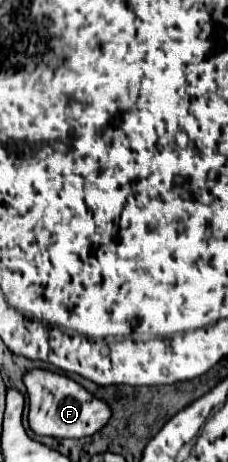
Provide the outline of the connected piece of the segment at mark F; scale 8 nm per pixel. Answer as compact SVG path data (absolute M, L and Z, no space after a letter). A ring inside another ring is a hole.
M30 369L28 373L24 373L24 385L28 389L30 399L28 423L36 435L76 437L76 439L90 437L98 429L102 429L110 419L110 407L66 375L48 369Z

